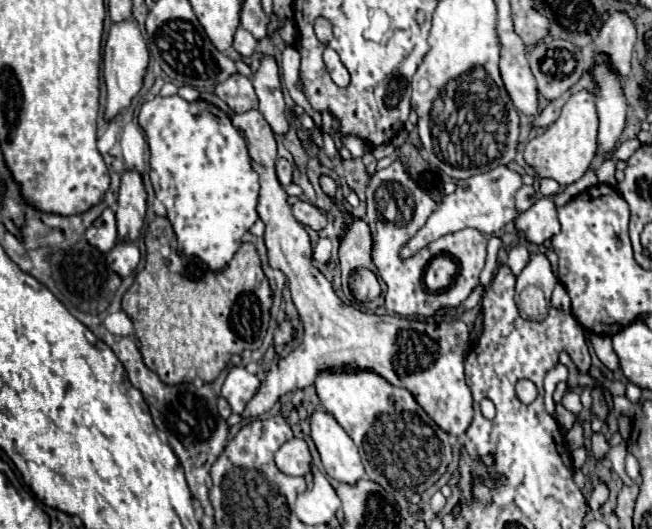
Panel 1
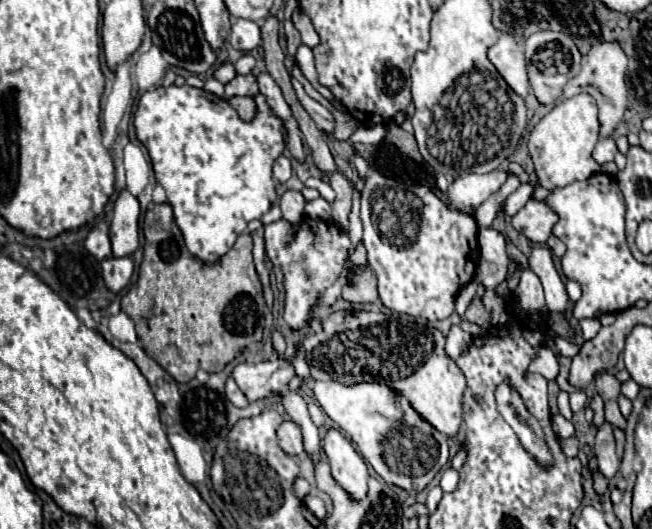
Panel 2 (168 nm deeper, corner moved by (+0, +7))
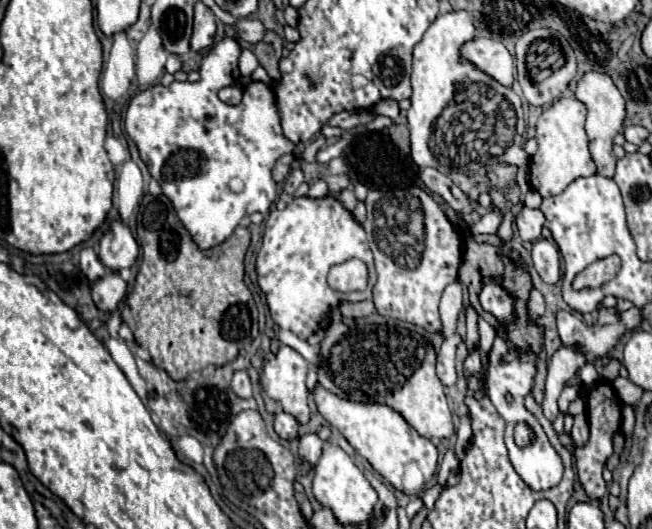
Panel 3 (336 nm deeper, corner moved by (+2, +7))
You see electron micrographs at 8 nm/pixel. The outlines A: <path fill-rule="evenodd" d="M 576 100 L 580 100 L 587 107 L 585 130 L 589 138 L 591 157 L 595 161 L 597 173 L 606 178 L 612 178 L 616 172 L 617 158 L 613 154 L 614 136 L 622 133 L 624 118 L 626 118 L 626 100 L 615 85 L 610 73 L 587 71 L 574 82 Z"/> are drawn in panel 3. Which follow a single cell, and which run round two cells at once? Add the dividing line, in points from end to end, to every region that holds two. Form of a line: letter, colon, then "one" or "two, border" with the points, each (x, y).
A: one

